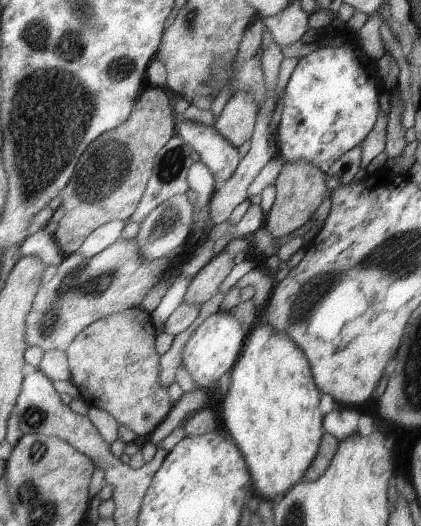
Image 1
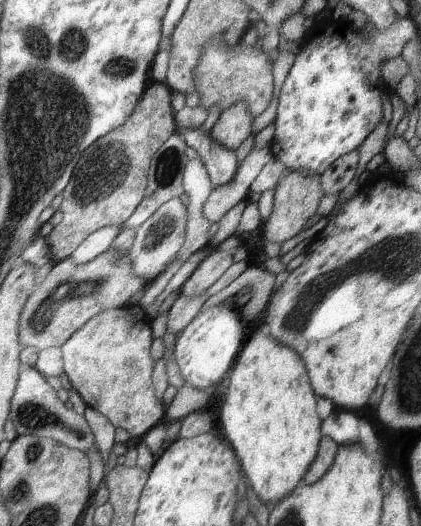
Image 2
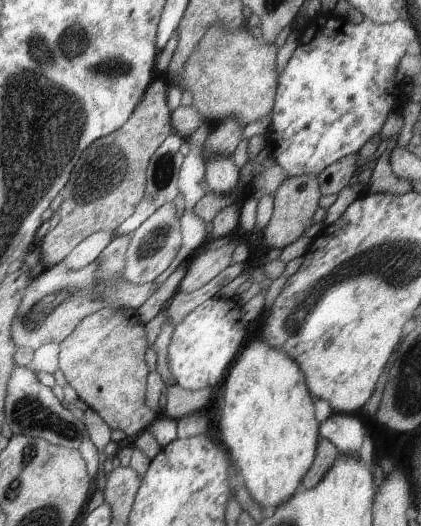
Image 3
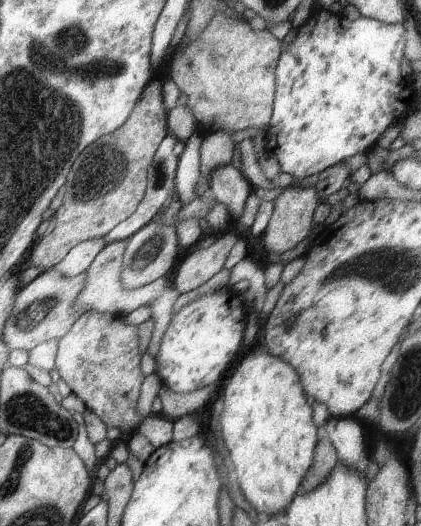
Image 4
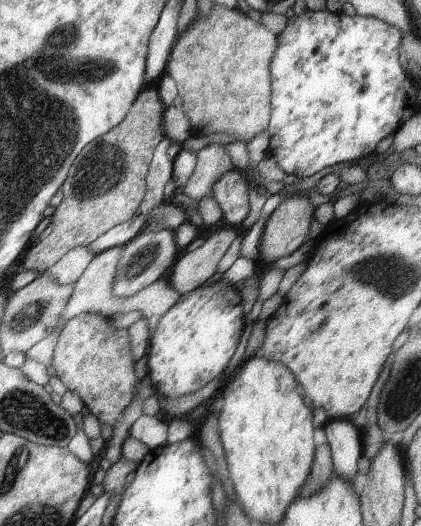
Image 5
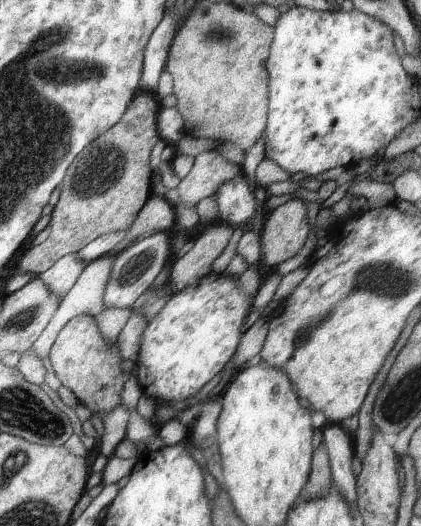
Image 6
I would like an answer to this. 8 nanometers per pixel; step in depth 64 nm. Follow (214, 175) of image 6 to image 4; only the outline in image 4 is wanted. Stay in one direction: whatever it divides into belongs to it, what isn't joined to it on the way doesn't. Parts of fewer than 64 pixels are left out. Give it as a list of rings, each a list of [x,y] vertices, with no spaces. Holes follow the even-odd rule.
[[[217,130],[204,135],[200,147],[200,169],[199,178],[195,182],[195,194],[208,193],[209,176],[215,168],[225,166],[231,162],[231,154],[236,144],[232,142],[233,132]]]

